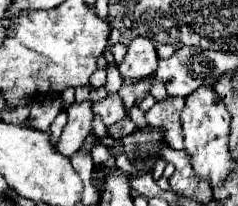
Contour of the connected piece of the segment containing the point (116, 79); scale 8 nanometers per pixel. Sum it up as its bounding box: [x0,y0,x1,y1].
[106,67,122,93]

